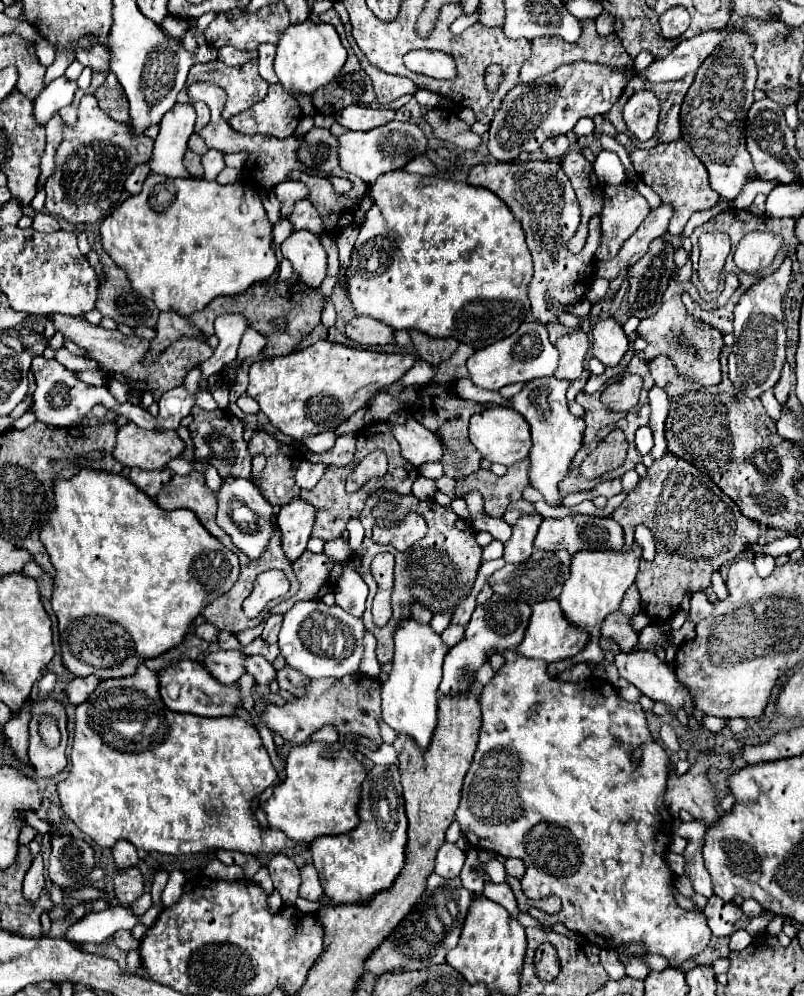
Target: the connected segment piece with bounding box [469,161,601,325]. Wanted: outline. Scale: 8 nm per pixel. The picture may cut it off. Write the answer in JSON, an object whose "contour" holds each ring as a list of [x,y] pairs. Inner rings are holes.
{"contour":[[[557,161],[477,165],[469,173],[469,183],[495,193],[521,221],[535,267],[533,281],[529,285],[533,317],[543,325],[557,325],[557,313],[569,313],[569,309],[585,297],[589,289],[587,285],[595,279],[595,253],[601,247],[601,219],[597,215],[589,219],[589,237],[585,247],[579,253],[571,253],[567,245],[581,223],[581,209],[569,177]]]}

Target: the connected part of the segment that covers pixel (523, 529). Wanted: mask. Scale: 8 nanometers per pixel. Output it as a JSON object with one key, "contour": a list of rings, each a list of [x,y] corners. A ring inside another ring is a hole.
{"contour":[[[523,515],[513,525],[513,535],[505,543],[505,555],[503,555],[503,559],[507,563],[521,565],[531,557],[533,547],[535,547],[533,541],[535,541],[535,535],[537,535],[537,529],[539,529],[541,521],[543,519],[539,515]]]}

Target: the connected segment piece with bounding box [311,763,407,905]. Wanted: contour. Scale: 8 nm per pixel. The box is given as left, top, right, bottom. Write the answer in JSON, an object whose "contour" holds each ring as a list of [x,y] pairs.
{"contour":[[[399,763],[375,765],[361,785],[359,799],[357,813],[361,823],[355,829],[343,835],[317,837],[311,843],[313,863],[319,871],[323,893],[337,905],[367,901],[381,889],[389,889],[405,861],[407,817],[399,781]]]}

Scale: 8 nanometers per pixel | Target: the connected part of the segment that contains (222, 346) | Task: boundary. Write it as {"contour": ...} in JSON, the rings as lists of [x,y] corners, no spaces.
{"contour":[[[225,313],[225,315],[219,315],[215,319],[215,335],[219,337],[219,347],[201,365],[203,389],[207,389],[207,377],[209,375],[219,373],[221,369],[225,369],[225,365],[235,361],[239,341],[247,329],[249,329],[249,319],[245,315],[239,315],[239,313]]]}

